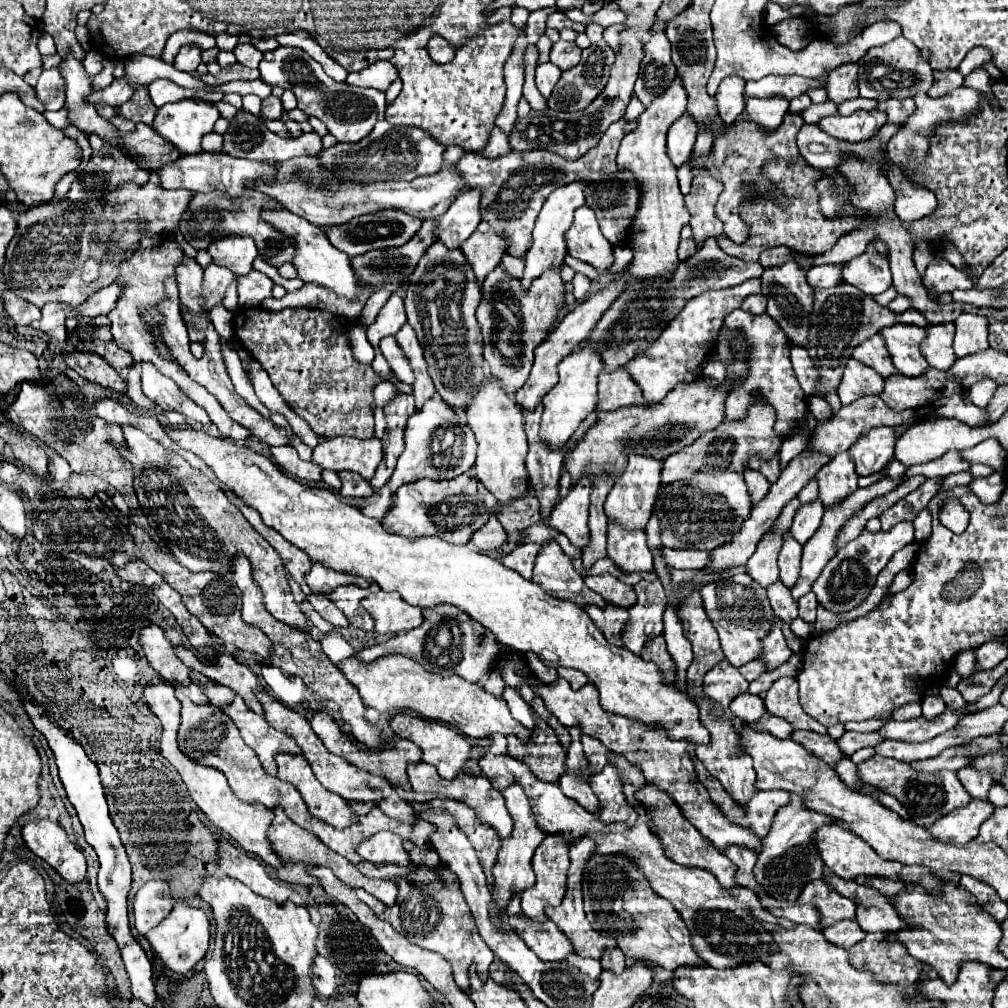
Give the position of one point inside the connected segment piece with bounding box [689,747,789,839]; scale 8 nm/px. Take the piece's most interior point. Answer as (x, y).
(758, 813)

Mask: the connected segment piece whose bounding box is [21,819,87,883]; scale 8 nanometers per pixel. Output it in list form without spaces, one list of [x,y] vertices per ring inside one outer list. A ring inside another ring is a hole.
[[[35,819],[23,827],[21,835],[25,845],[37,857],[45,859],[53,869],[57,869],[57,873],[63,875],[69,883],[85,879],[85,857],[71,843],[59,823],[53,823],[49,819]]]

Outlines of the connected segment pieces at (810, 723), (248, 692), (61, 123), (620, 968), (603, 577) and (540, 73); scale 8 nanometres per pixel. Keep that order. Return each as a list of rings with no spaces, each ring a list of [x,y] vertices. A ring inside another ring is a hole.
[[[793,677],[777,679],[769,687],[769,691],[765,691],[763,701],[765,701],[765,707],[771,715],[789,721],[789,725],[793,729],[809,729],[819,735],[827,733],[825,725],[817,723],[813,717],[805,715],[805,711],[801,709],[799,695],[797,695],[797,681]]]
[[[177,647],[177,657],[189,667],[195,669],[199,673],[203,673],[205,677],[209,677],[211,681],[217,681],[221,685],[231,687],[237,695],[243,697],[243,701],[247,703],[249,709],[253,709],[257,715],[263,715],[263,705],[257,699],[257,693],[263,691],[263,685],[259,683],[257,675],[243,663],[237,663],[231,655],[217,655],[215,657],[215,665],[213,661],[205,661],[199,659],[193,651],[187,651],[183,647]]]
[[[59,109],[59,111],[45,111],[43,117],[45,117],[53,127],[57,127],[57,129],[63,129],[65,125],[69,125],[69,121],[65,119],[65,111],[63,111],[63,109]]]
[[[617,947],[609,949],[601,957],[601,967],[613,971],[615,975],[621,975],[625,971],[625,955],[621,955],[621,951],[617,951]]]
[[[601,573],[595,577],[585,577],[585,585],[599,593],[607,603],[617,603],[621,607],[631,607],[637,601],[637,595],[631,585],[621,583],[611,573]]]
[[[541,63],[541,65],[537,65],[537,77],[535,77],[535,81],[537,81],[537,89],[543,93],[545,99],[549,99],[549,95],[553,91],[553,87],[557,85],[559,77],[561,77],[561,69],[555,67],[553,63]]]

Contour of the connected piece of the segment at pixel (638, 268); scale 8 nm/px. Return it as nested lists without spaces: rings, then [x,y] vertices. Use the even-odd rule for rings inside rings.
[[[675,79],[673,87],[669,87],[665,93],[659,95],[637,119],[637,127],[627,133],[621,141],[619,155],[617,155],[617,167],[619,171],[631,171],[637,177],[641,199],[637,213],[631,221],[631,243],[633,243],[633,261],[627,265],[627,273],[631,273],[637,279],[657,277],[657,275],[669,275],[673,267],[679,263],[677,259],[677,247],[679,247],[679,233],[683,225],[689,223],[689,213],[683,203],[683,195],[679,191],[677,183],[677,169],[669,161],[665,153],[665,135],[687,107],[687,93],[681,87],[681,81]]]

